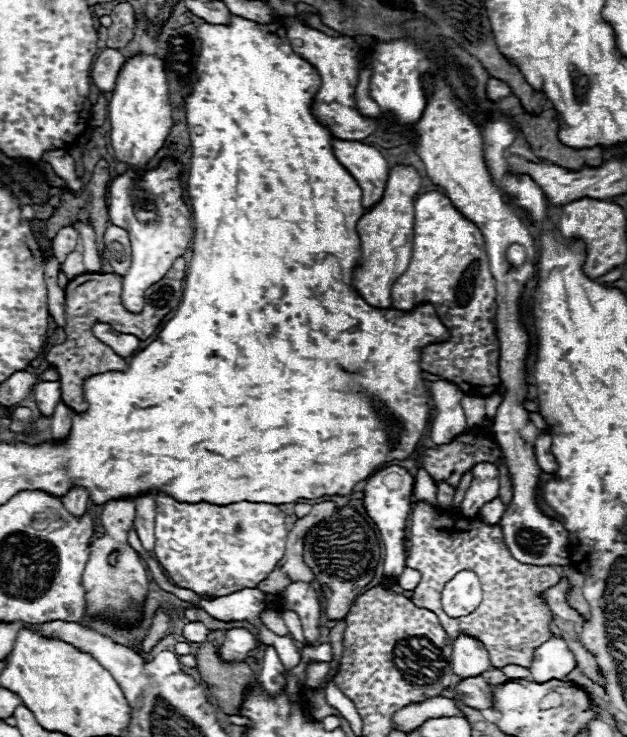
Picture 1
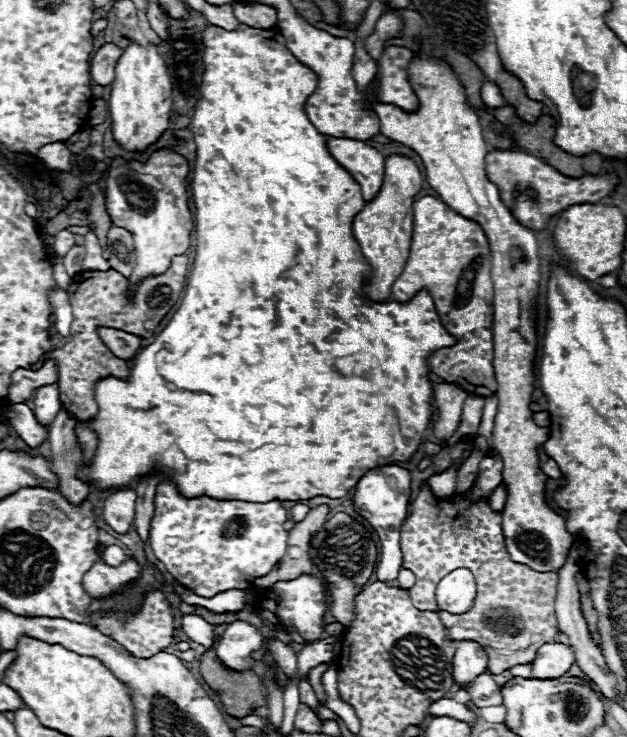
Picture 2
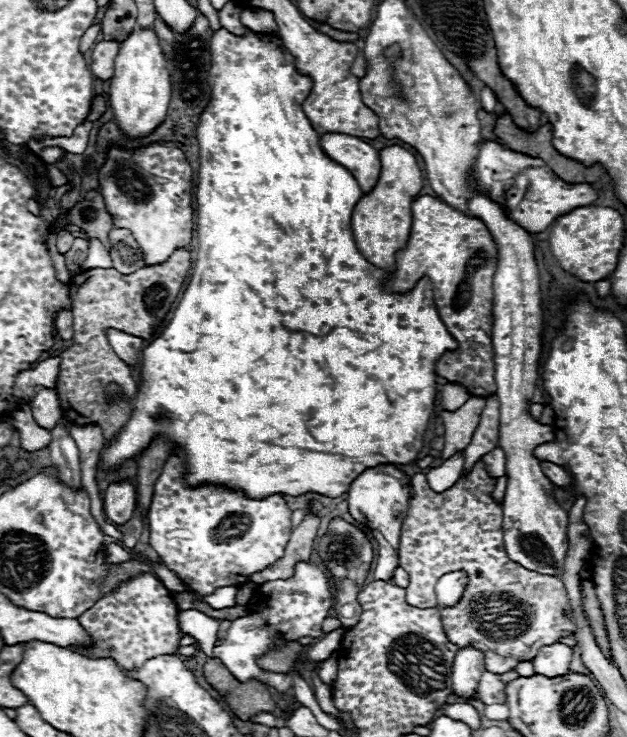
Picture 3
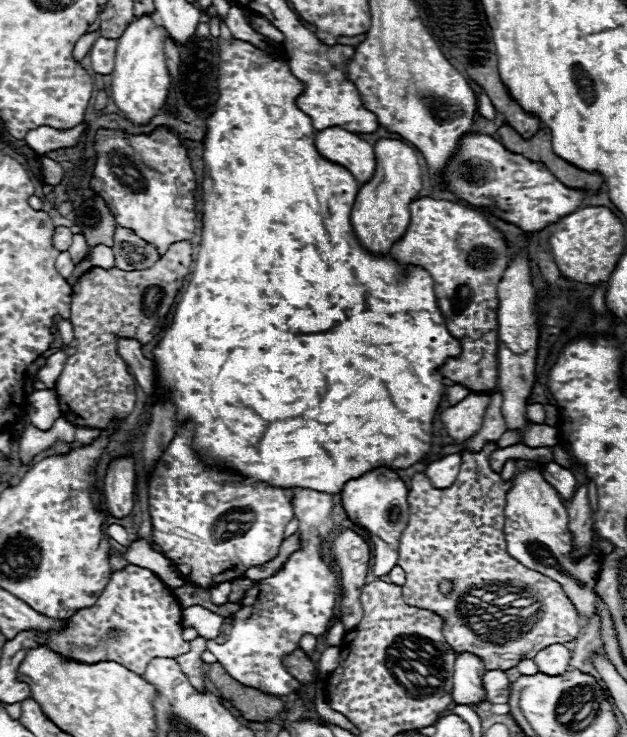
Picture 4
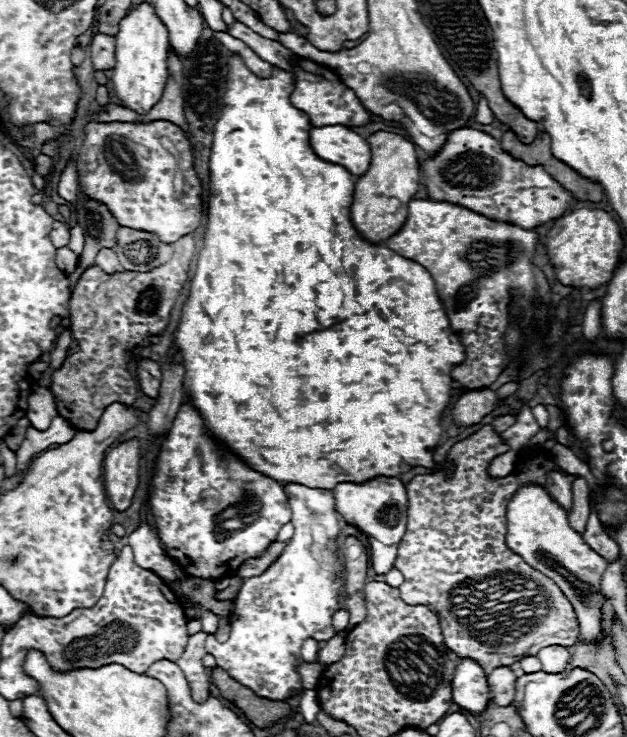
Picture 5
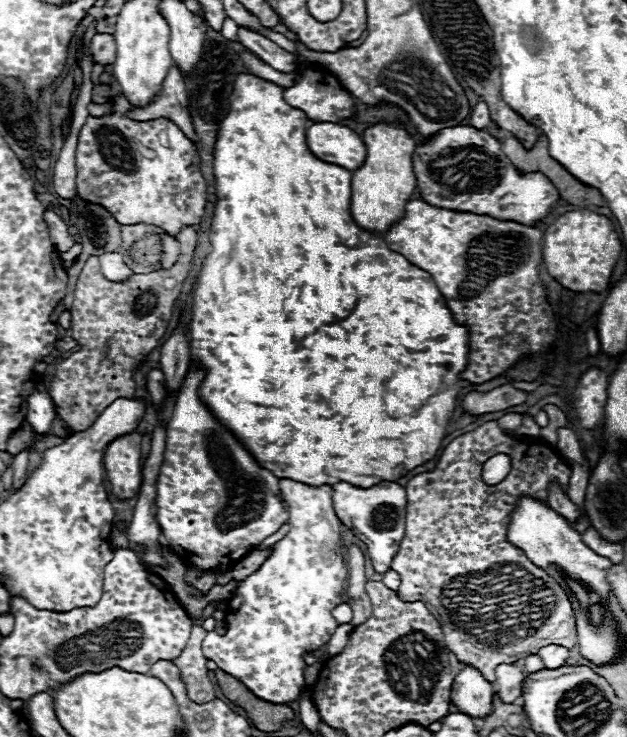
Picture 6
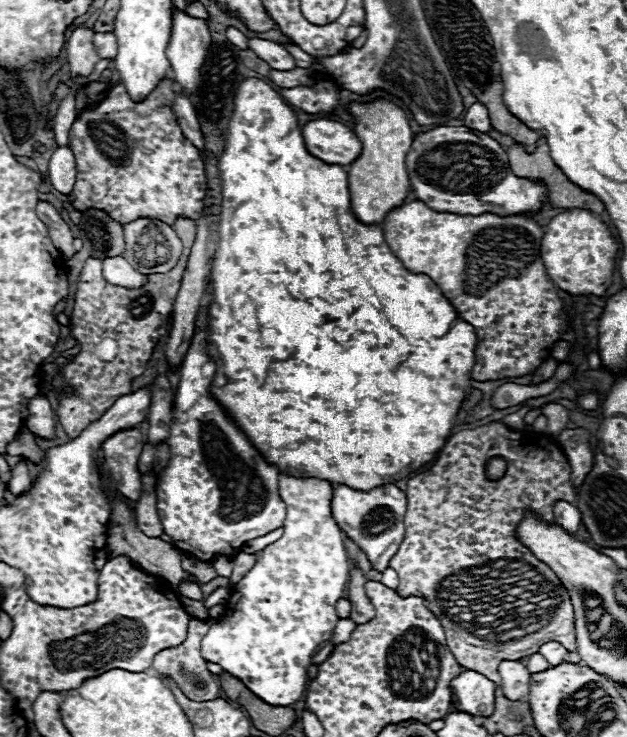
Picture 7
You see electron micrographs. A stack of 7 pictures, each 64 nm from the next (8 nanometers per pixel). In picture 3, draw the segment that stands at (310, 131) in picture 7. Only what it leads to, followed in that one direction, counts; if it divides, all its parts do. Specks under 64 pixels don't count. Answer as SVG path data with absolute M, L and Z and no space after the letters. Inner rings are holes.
M324 134L320 136L322 150L340 166L344 166L368 194L380 178L380 154L370 144L348 134Z

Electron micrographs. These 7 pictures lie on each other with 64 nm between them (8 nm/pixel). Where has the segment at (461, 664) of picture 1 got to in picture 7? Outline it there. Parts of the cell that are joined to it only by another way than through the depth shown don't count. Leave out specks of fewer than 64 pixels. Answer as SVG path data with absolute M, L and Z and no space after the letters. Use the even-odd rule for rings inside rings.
M466 670L452 680L452 704L470 716L492 716L494 712L494 682L486 676Z

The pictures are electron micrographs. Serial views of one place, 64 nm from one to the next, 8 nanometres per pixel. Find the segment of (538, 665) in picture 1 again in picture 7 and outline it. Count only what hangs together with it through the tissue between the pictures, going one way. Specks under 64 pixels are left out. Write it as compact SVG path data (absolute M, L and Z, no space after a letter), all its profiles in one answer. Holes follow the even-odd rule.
M546 642L546 644L540 646L538 652L540 652L542 656L546 656L546 662L548 662L550 666L558 666L558 664L564 662L566 648L564 648L562 644L558 644L558 642Z

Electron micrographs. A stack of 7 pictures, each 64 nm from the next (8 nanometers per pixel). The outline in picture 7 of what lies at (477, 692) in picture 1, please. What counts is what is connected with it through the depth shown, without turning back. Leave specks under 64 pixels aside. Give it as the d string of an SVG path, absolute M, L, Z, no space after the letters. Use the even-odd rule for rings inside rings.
M504 660L498 666L502 682L498 684L504 692L506 698L510 700L520 700L528 694L530 686L530 672L518 662L518 660Z

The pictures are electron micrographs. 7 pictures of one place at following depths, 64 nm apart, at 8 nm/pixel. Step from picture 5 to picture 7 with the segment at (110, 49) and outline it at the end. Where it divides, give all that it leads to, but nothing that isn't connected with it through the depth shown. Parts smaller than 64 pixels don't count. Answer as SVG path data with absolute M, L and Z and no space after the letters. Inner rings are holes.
M96 32L94 34L94 48L100 58L114 58L116 56L116 36L112 32Z

